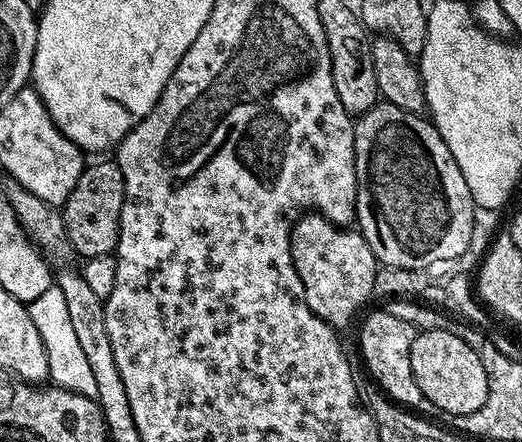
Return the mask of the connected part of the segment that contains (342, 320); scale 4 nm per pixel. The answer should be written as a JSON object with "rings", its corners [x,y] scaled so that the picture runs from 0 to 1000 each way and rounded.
{"rings":[[[582,482],[557,514],[557,577],[569,606],[569,624],[577,624],[577,643],[584,649],[584,679],[617,729],[628,729],[638,742],[665,738],[678,724],[680,708],[703,681],[713,681],[722,595],[716,570],[686,518],[642,511],[615,484]]]}

